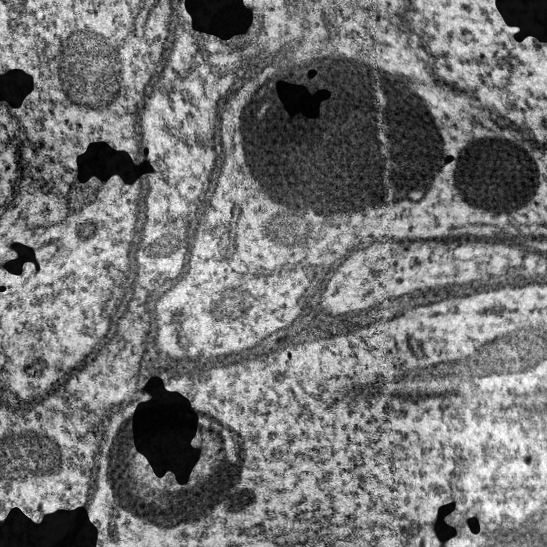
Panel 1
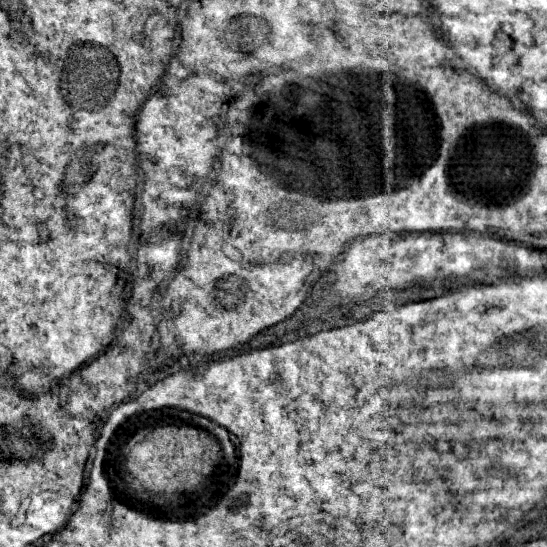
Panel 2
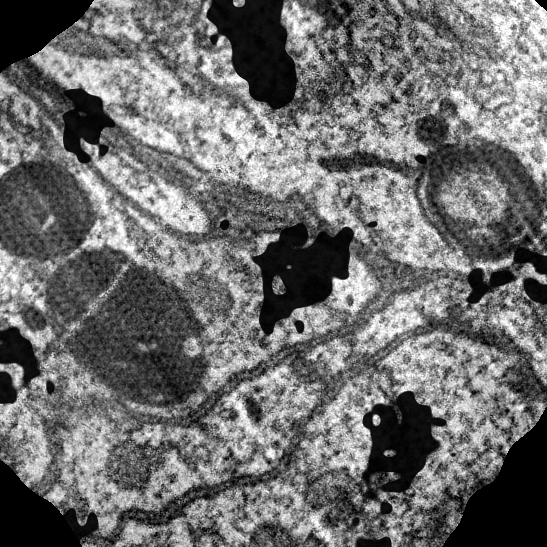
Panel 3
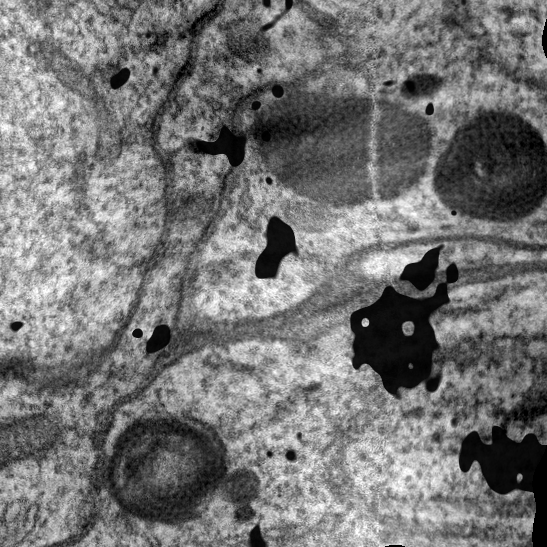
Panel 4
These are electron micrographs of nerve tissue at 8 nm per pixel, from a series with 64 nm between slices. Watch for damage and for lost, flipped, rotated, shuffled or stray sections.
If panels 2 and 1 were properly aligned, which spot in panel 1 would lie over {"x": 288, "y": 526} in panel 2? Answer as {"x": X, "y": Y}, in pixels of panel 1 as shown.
{"x": 295, "y": 522}

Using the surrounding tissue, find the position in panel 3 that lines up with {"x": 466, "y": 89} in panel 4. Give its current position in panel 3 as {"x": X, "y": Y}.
{"x": 10, "y": 282}

